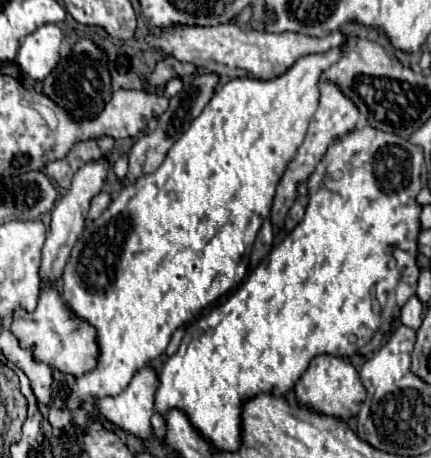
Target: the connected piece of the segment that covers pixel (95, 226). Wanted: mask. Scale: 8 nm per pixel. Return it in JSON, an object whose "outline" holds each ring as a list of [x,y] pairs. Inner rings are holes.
{"outline":[[[346,45],[342,47],[336,47],[336,49],[330,49],[326,53],[314,53],[314,55],[304,55],[300,57],[288,71],[284,71],[282,75],[274,77],[274,79],[268,79],[268,81],[262,81],[262,79],[248,79],[248,77],[238,77],[238,79],[232,79],[228,81],[226,85],[222,85],[212,101],[204,107],[204,111],[192,121],[190,129],[170,147],[164,163],[154,171],[154,173],[148,173],[148,175],[142,175],[138,177],[134,183],[124,183],[122,191],[114,197],[112,205],[94,221],[90,221],[84,229],[84,233],[80,235],[78,243],[74,245],[72,253],[70,253],[70,259],[64,267],[64,289],[62,289],[62,295],[64,295],[64,301],[68,303],[68,307],[78,315],[78,317],[84,317],[88,319],[90,325],[94,325],[98,329],[98,345],[100,345],[100,357],[98,357],[98,367],[82,377],[74,377],[70,379],[70,387],[72,389],[62,389],[62,397],[66,399],[66,407],[70,411],[74,411],[76,407],[80,407],[82,401],[86,399],[96,399],[96,397],[106,397],[106,395],[120,395],[130,379],[134,377],[134,373],[138,369],[142,369],[144,365],[148,365],[152,359],[156,359],[160,353],[166,351],[166,345],[172,337],[172,333],[180,327],[180,325],[186,325],[190,319],[194,319],[196,315],[200,315],[202,307],[208,307],[210,303],[214,303],[218,297],[222,297],[224,293],[228,293],[234,285],[238,285],[244,275],[248,273],[248,263],[250,263],[250,249],[252,249],[252,243],[254,243],[254,237],[264,221],[264,213],[270,213],[270,207],[272,207],[272,199],[274,199],[274,193],[276,193],[276,187],[280,183],[280,177],[282,173],[286,171],[288,163],[294,159],[298,147],[302,145],[304,141],[304,135],[306,135],[306,129],[308,129],[308,123],[318,107],[318,99],[320,99],[320,91],[318,91],[318,81],[320,81],[320,75],[334,63],[340,59],[342,51],[346,49]]]}

